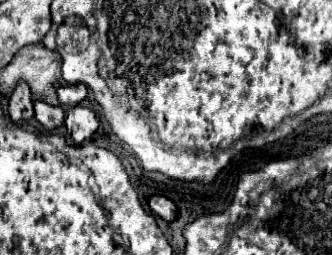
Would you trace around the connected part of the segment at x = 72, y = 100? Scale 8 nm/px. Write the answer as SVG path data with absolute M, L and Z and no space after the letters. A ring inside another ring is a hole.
M74 84L74 86L62 86L58 88L58 100L64 106L76 106L86 98L88 90L84 84Z

